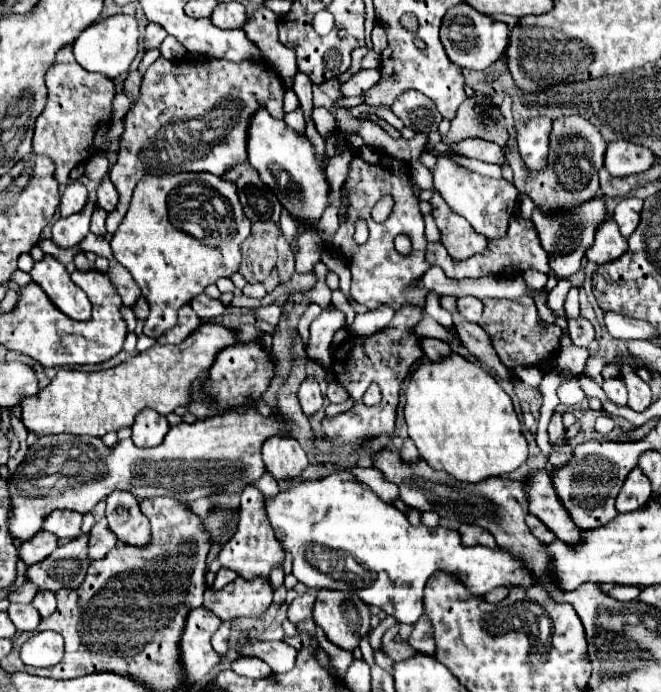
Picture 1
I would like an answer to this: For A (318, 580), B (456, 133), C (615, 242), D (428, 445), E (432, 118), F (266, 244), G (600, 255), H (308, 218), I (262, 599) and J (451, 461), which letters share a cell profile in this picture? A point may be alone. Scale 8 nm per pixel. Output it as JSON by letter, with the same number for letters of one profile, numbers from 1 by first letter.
{"A":1,"B":2,"C":3,"D":4,"E":5,"F":6,"G":3,"H":7,"I":8,"J":4}

